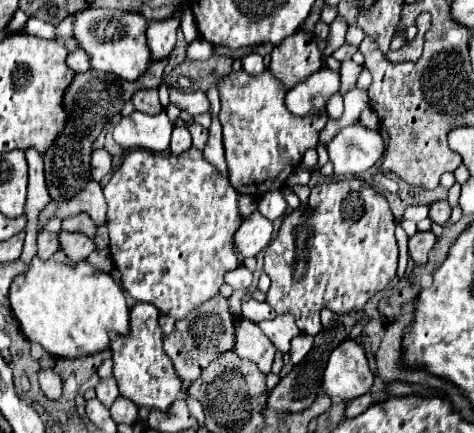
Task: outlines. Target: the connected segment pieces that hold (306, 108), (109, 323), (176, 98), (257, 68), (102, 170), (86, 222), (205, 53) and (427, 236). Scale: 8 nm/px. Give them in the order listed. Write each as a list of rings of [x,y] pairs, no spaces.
[[[324,64],[318,72],[308,76],[304,82],[294,86],[286,94],[286,106],[296,116],[318,114],[324,112],[328,98],[338,90],[340,90],[340,74]]]
[[[62,250],[50,260],[36,256],[28,272],[16,276],[10,288],[10,308],[22,334],[60,358],[80,358],[100,352],[110,344],[110,330],[120,334],[128,334],[130,330],[130,310],[122,288],[112,276],[92,268],[88,262],[70,262]]]
[[[170,90],[170,104],[176,104],[180,110],[186,110],[190,116],[198,112],[208,112],[210,110],[210,100],[206,92],[180,92],[180,90]]]
[[[252,52],[252,54],[248,54],[248,56],[244,56],[242,58],[242,68],[248,72],[248,74],[260,74],[266,66],[264,66],[264,62],[262,62],[262,56],[260,54],[256,54],[256,52]]]
[[[104,148],[94,150],[94,152],[92,152],[92,160],[90,160],[92,178],[94,178],[94,180],[102,180],[110,170],[112,170],[112,156],[110,156]]]
[[[76,214],[76,216],[70,216],[70,218],[64,218],[62,220],[62,230],[68,230],[68,232],[82,232],[90,238],[94,238],[96,234],[96,224],[92,222],[92,218],[88,214]]]
[[[196,38],[188,46],[188,54],[186,54],[188,60],[206,60],[210,56],[212,56],[212,46],[206,40],[202,40],[202,38]]]
[[[432,230],[428,232],[416,232],[410,242],[408,242],[408,252],[410,252],[410,258],[416,262],[416,264],[426,264],[428,262],[428,252],[432,250],[436,242],[436,236],[432,234]]]

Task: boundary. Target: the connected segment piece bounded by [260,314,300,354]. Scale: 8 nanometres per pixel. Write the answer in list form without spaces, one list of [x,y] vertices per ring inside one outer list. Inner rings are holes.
[[[284,314],[284,316],[276,316],[272,320],[264,320],[264,322],[260,322],[260,328],[272,340],[272,344],[284,354],[290,350],[290,340],[296,334],[300,334],[300,328],[296,326],[296,318],[292,314]]]

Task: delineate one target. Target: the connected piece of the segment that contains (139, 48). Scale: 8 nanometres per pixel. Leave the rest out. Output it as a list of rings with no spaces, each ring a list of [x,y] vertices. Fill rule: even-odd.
[[[86,8],[76,12],[74,38],[78,46],[88,52],[94,70],[112,72],[124,80],[138,80],[148,70],[152,60],[146,42],[146,28],[148,28],[148,20],[144,20],[144,16],[140,16],[138,12]]]

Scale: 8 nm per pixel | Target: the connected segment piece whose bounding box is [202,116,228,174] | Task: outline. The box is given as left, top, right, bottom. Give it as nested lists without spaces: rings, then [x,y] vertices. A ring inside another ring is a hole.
[[[214,116],[212,118],[212,124],[208,128],[208,140],[206,140],[206,146],[202,150],[204,158],[208,162],[212,162],[218,172],[226,172],[228,174],[228,166],[226,166],[226,160],[224,160],[224,144],[222,144],[222,126],[220,126],[220,120]]]

